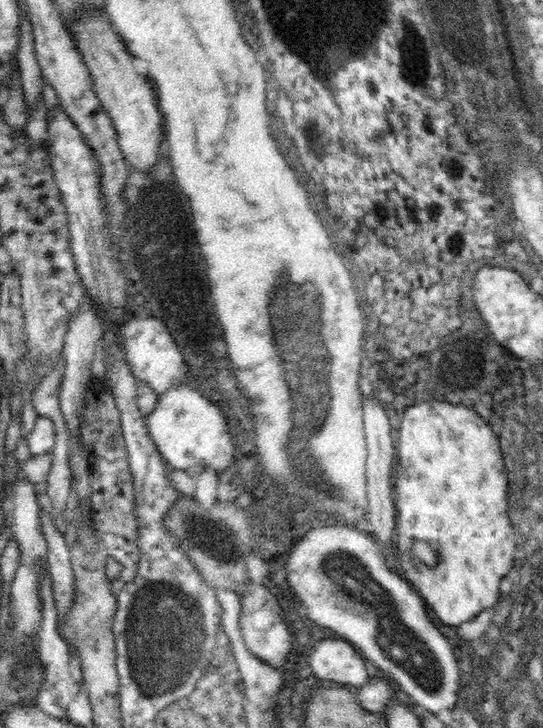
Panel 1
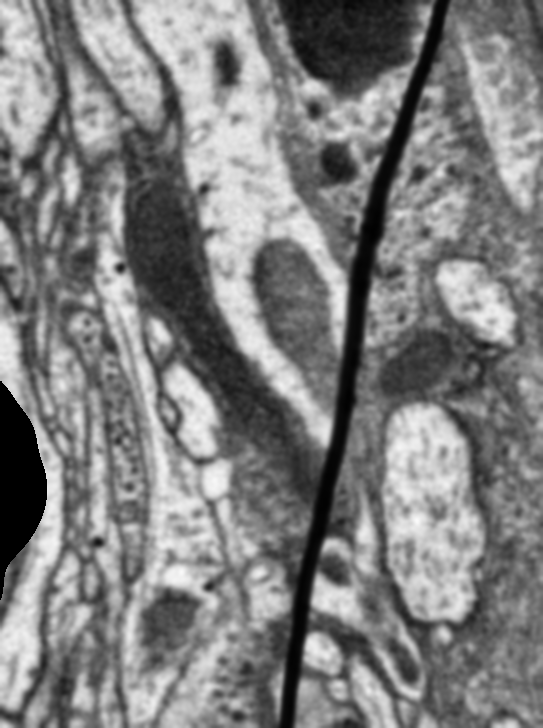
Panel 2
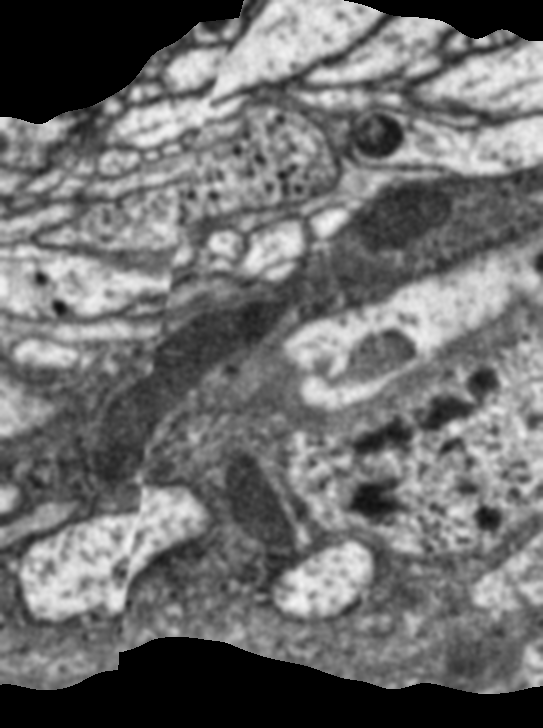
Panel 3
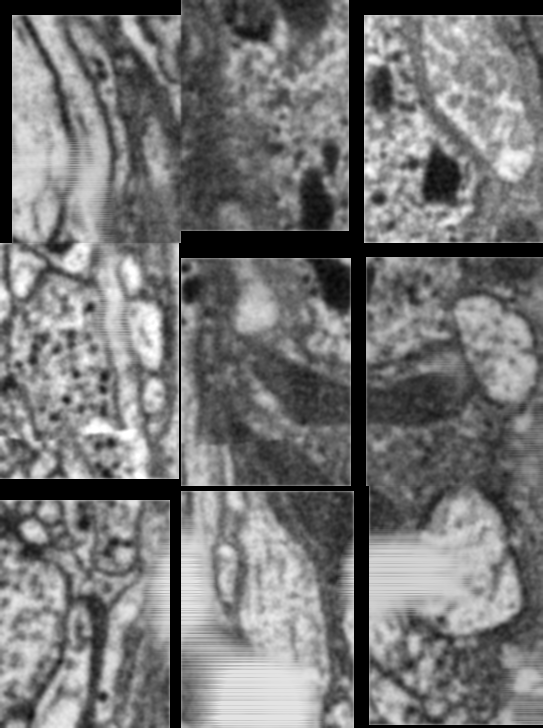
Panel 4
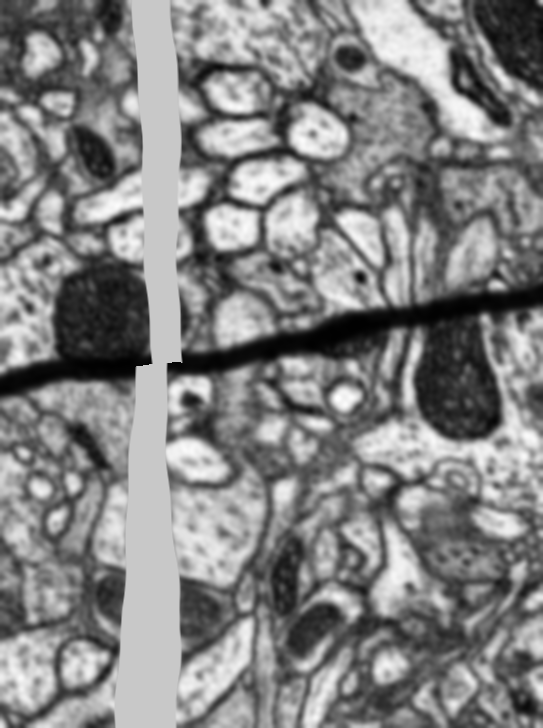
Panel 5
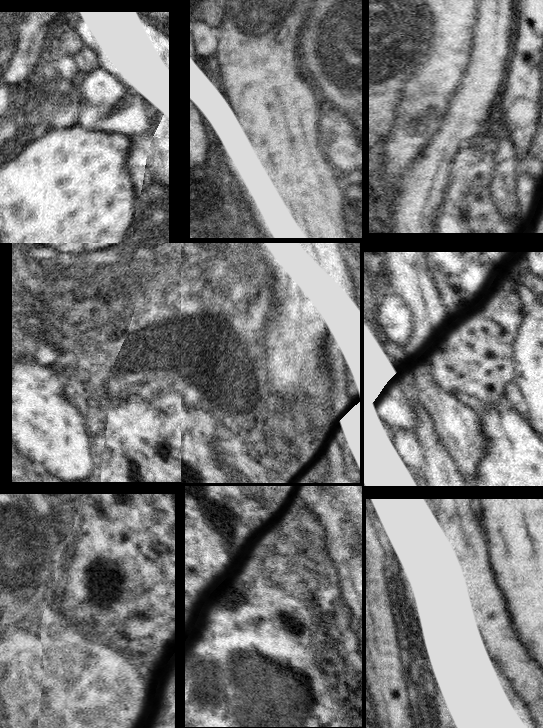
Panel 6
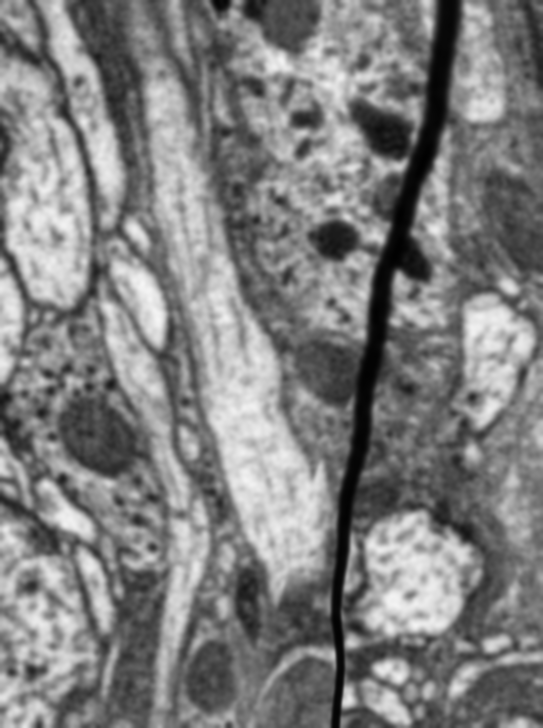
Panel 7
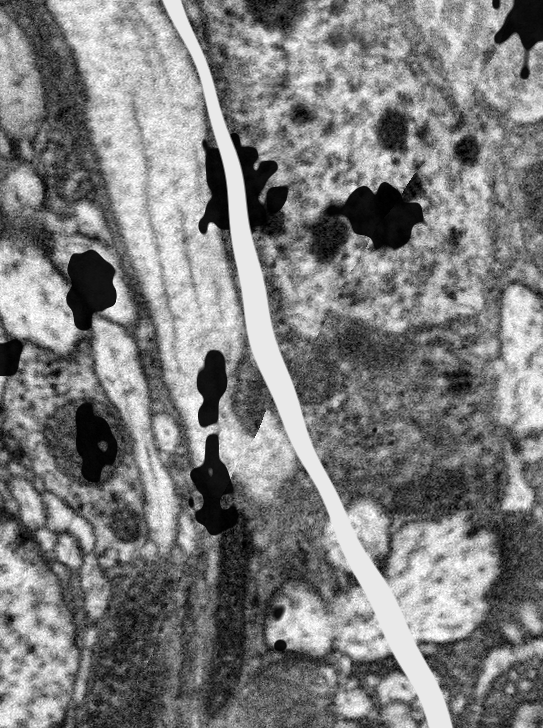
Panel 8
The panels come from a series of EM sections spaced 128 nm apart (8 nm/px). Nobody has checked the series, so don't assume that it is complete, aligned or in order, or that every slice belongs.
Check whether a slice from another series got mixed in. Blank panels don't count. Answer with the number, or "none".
5

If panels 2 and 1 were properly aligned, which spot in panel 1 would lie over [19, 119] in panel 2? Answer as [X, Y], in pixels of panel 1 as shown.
[6, 110]

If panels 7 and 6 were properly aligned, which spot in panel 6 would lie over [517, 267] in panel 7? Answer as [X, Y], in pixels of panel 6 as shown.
[25, 511]

